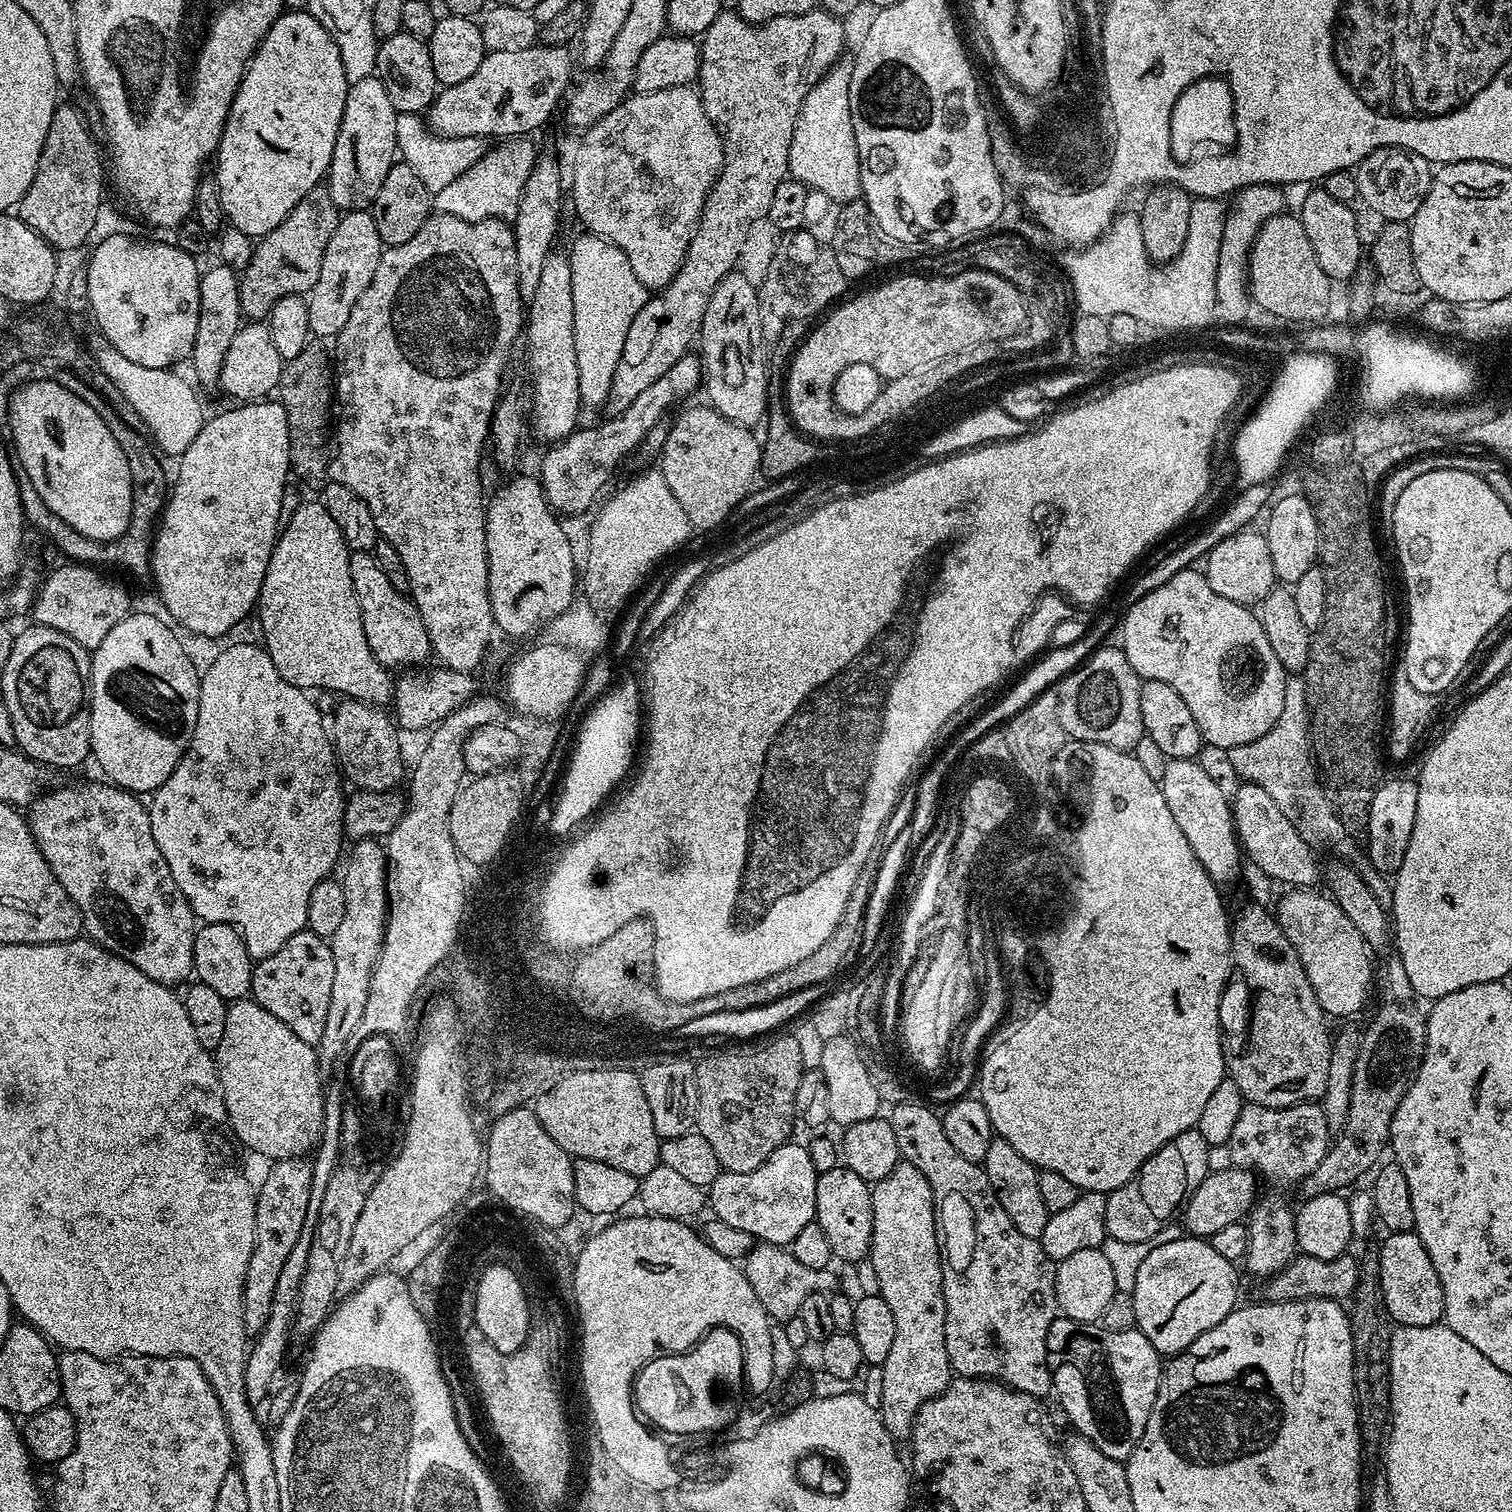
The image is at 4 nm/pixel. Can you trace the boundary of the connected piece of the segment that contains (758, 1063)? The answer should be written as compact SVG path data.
M787 1031L732 1042L729 1048L720 1048L709 1056L704 1056L696 1064L696 1081L698 1082L698 1110L696 1111L695 1131L710 1142L714 1155L718 1157L721 1169L725 1172L746 1174L758 1170L778 1146L789 1143L792 1123L798 1117L795 1108L795 1094L805 1071L798 1042Z

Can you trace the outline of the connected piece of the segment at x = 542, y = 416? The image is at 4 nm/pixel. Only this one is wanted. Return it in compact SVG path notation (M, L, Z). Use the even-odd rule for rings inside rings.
M554 250L542 265L534 298L526 304L528 368L532 371L530 432L551 446L578 427L582 401L578 386L578 356L574 346L574 286L570 278L568 252Z

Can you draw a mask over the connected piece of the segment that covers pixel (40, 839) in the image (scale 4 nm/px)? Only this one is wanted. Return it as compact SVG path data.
M111 782L103 783L68 784L65 788L37 796L26 812L32 836L62 890L66 890L80 911L80 922L87 939L130 962L130 966L142 970L142 974L154 982L183 985L193 975L192 955L198 917L192 912L190 902L186 902L182 890L178 890L178 882L174 882L170 866L166 866L166 858L162 858L162 850L158 850L158 842L154 842L145 801L143 804L139 795L125 792Z

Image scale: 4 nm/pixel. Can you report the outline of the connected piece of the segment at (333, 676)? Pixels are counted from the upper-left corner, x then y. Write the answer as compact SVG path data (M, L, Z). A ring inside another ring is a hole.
M323 503L300 504L293 510L292 517L289 520L287 517L279 529L276 544L272 548L272 557L266 566L266 574L260 587L258 613L260 612L260 628L264 631L262 646L270 654L270 662L274 662L274 670L278 670L278 674L282 674L282 678L286 682L290 682L290 686L305 690L330 691L344 698L361 700L363 704L388 706L392 704L394 680L393 677L388 677L391 676L389 669L385 668L383 664L379 664L374 658L374 654L366 640L366 630L362 630L362 614L358 610L358 598L354 594L354 582L350 582L349 555L350 549L342 538L342 530L338 530L338 522L334 522L334 518L330 518L330 510L326 510Z

